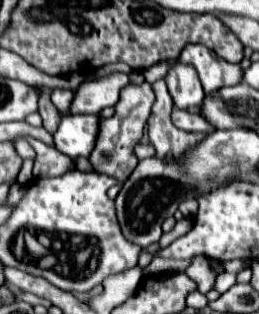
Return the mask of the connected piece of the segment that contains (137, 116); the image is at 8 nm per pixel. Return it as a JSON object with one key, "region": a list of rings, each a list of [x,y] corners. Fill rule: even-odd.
{"region":[[[143,82],[141,86],[129,84],[121,90],[119,102],[115,104],[115,116],[113,118],[101,118],[97,144],[95,144],[95,150],[91,152],[91,158],[89,158],[89,162],[93,164],[93,168],[97,172],[107,174],[111,178],[117,178],[119,184],[123,184],[131,176],[131,172],[135,170],[135,166],[139,162],[133,156],[133,148],[139,144],[139,140],[143,136],[143,128],[145,128],[145,122],[149,118],[153,102],[155,102],[155,94],[151,90],[151,84],[147,84],[147,82]]]}

